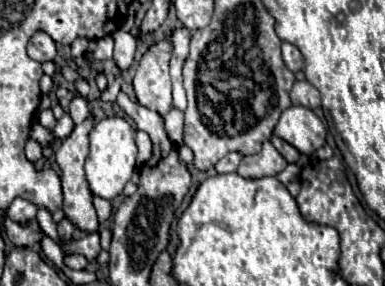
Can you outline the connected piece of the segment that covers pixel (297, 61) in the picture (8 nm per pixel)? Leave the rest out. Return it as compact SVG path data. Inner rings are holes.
M283 42L281 50L283 50L283 62L285 62L285 66L287 66L291 72L303 70L303 56L301 56L301 52L299 52L293 44Z

